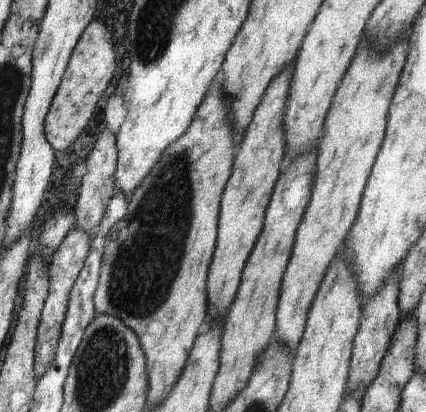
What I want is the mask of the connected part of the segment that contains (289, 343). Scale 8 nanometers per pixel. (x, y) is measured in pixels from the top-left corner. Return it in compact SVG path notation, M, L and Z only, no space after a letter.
M406 36L399 39L392 47L385 49L384 53L376 53L364 43L360 54L354 56L349 62L328 107L323 120L322 136L316 146L317 157L315 171L310 189L308 204L305 206L301 221L296 227L293 245L287 260L284 274L281 278L278 300L275 308L274 342L281 343L289 351L294 352L300 335L303 333L305 320L312 299L318 290L324 273L345 240L348 229L352 226L357 215L361 194L374 164L373 159L381 145L385 131L388 105L392 98L401 68L406 58Z

